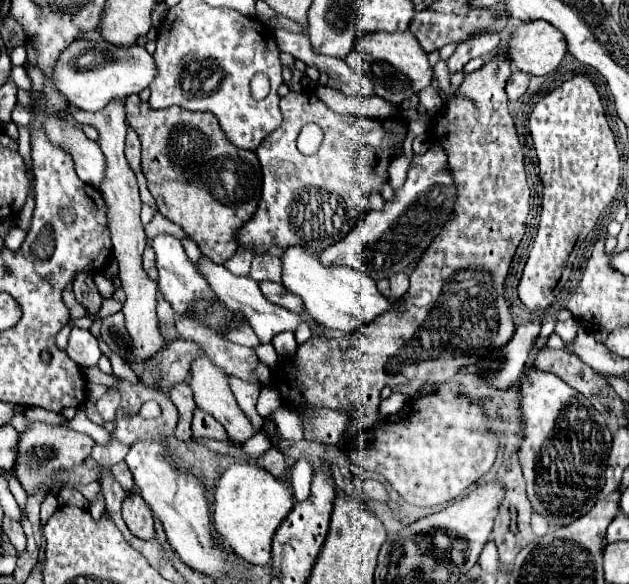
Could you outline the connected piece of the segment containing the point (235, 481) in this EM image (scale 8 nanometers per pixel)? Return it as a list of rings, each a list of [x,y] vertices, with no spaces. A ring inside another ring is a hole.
[[[234,463],[230,465],[216,483],[216,499],[214,499],[214,527],[230,545],[230,549],[252,565],[268,565],[270,563],[270,543],[284,521],[284,517],[292,509],[292,491],[284,485],[282,479],[276,479],[266,469],[252,465],[252,463]]]

